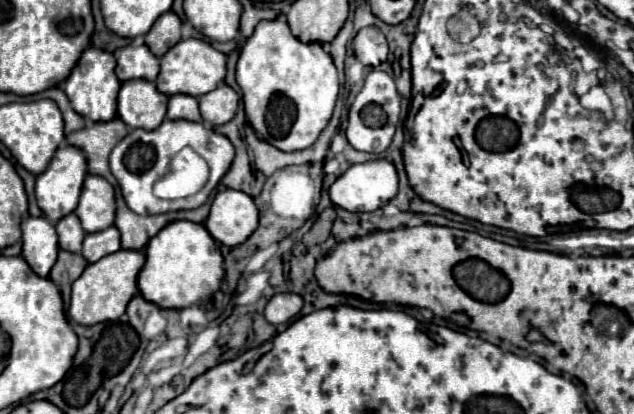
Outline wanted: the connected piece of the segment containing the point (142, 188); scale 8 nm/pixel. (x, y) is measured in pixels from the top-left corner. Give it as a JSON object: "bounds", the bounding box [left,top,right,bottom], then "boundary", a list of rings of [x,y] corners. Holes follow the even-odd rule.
{"bounds":[109,120,235,216],"boundary":[[[165,120],[155,130],[143,130],[143,128],[131,130],[111,150],[109,166],[111,166],[111,172],[121,186],[121,192],[123,192],[127,206],[141,216],[149,216],[149,214],[165,214],[171,210],[191,210],[191,208],[199,208],[201,204],[205,204],[205,200],[209,198],[209,194],[213,192],[213,188],[221,180],[221,176],[229,170],[233,158],[235,158],[235,148],[227,136],[217,134],[211,128],[205,128],[201,122]],[[185,146],[191,146],[199,156],[203,156],[207,160],[209,170],[211,170],[209,182],[205,184],[205,188],[201,192],[197,192],[195,196],[189,196],[189,198],[181,198],[181,200],[159,200],[159,198],[155,198],[153,196],[153,184],[165,176],[165,170],[169,168],[173,154],[177,154]]]}

